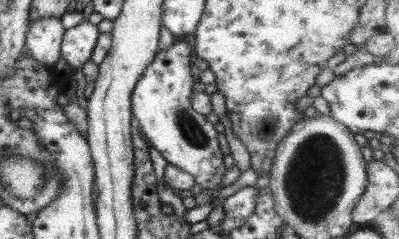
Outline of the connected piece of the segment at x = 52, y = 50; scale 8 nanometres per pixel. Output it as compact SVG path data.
M42 17L29 25L26 48L33 59L49 68L60 59L60 49L65 35L61 17Z

